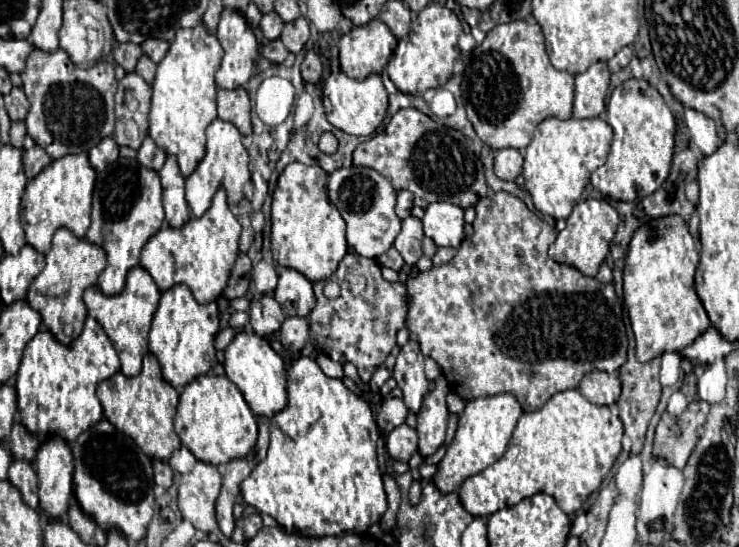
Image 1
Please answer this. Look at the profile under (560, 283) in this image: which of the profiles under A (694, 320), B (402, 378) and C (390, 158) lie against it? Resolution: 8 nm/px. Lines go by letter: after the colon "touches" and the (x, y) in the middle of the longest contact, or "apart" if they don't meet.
A: touches (624, 308)
B: touches (419, 346)
C: touches (480, 198)

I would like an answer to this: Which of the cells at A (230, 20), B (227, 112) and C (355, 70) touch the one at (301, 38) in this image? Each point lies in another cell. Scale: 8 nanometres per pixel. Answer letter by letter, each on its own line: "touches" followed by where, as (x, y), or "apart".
A: apart
B: apart
C: apart

